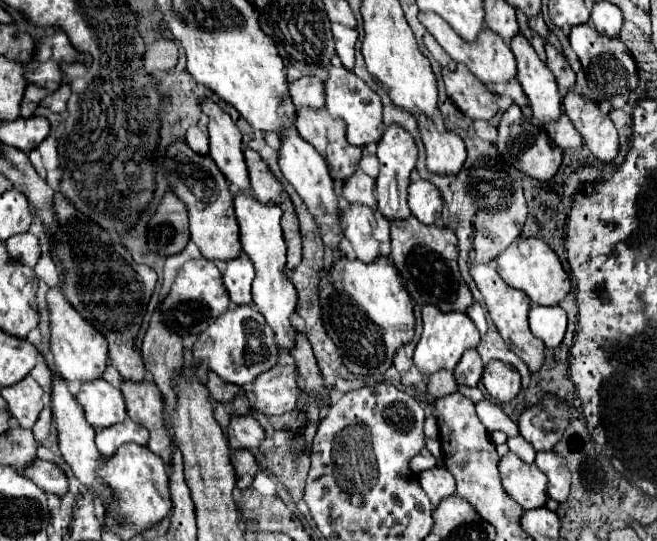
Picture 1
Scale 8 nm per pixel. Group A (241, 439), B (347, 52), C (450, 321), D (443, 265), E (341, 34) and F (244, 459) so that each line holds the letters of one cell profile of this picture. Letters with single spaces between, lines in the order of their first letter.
A
B E
C
D
F

